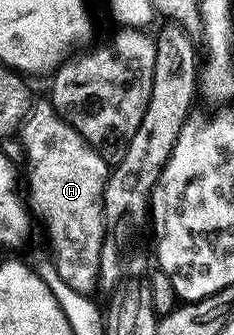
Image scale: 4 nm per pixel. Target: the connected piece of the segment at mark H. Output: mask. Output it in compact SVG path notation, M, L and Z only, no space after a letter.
M50 101L44 103L36 102L31 110L27 112L27 118L23 121L21 128L21 140L26 155L25 170L27 169L27 191L25 187L25 202L29 208L30 214L37 222L43 226L43 231L47 234L47 243L51 246L49 252L50 258L55 264L57 273L61 273L61 281L65 281L65 285L69 285L69 289L77 289L77 293L82 295L91 295L99 285L99 270L101 269L101 245L103 238L107 235L107 221L103 213L103 194L105 193L105 185L107 184L107 176L109 174L109 164L95 152L91 146L85 141L85 137L81 137L81 133L77 133L77 129L67 122L58 111L55 110L54 104Z

